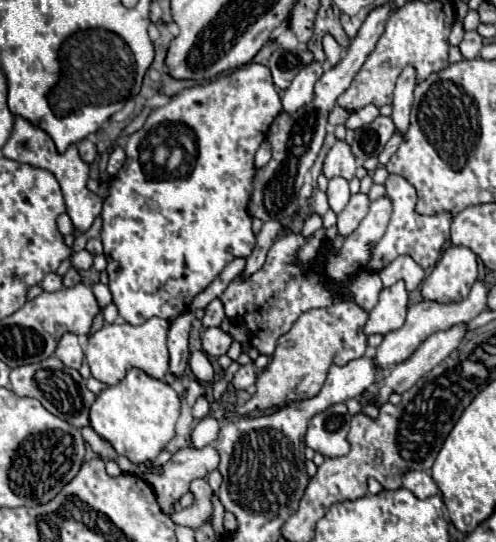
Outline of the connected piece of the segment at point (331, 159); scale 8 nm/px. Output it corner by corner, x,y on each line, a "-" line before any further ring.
337,141
325,157
323,175
327,179
343,177
343,179
351,181
355,177
355,169
357,169
357,159
351,153
351,147
345,141

